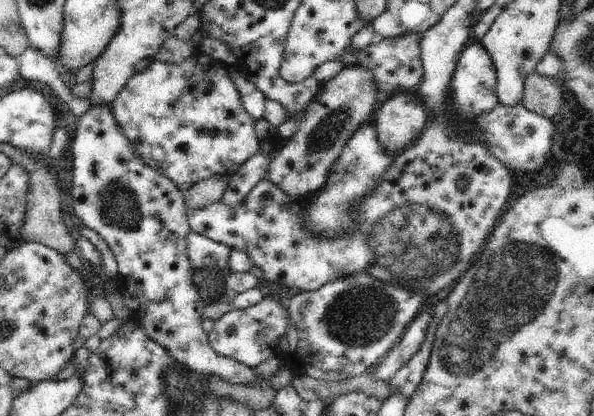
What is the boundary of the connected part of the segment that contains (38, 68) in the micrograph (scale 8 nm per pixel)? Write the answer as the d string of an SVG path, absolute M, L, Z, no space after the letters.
M28 46L17 60L21 77L26 80L38 80L49 85L70 105L70 109L76 117L82 118L89 111L91 107L89 97L83 100L72 95L69 80L60 70L56 69L57 63L51 57L43 55L42 52L35 50L35 47Z

